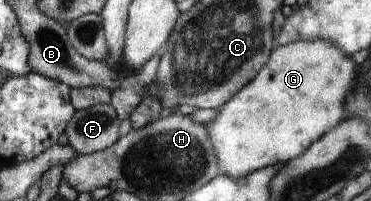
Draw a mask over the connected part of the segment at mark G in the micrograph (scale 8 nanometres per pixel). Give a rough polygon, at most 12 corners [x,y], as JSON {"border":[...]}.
{"border":[[275,47],[207,123],[221,175],[289,162],[349,117],[355,64]]}

